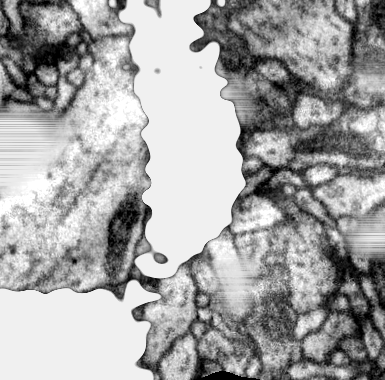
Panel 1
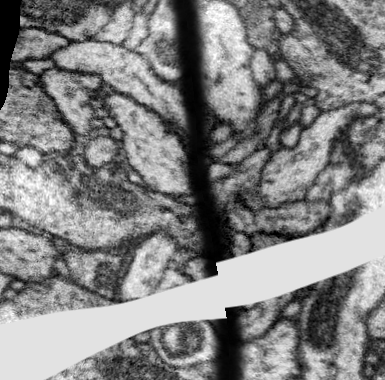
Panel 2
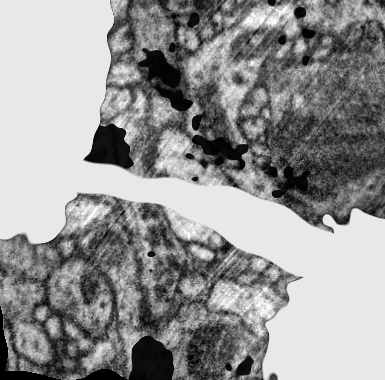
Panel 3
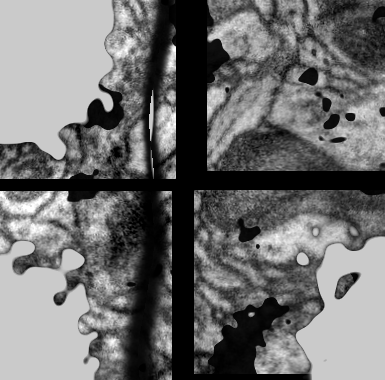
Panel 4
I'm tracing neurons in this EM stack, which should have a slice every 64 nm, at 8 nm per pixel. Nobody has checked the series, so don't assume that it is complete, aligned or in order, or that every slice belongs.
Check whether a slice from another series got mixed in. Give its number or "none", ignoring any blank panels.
none

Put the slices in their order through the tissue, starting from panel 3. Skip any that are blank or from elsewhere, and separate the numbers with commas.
3, 4, 2, 1

